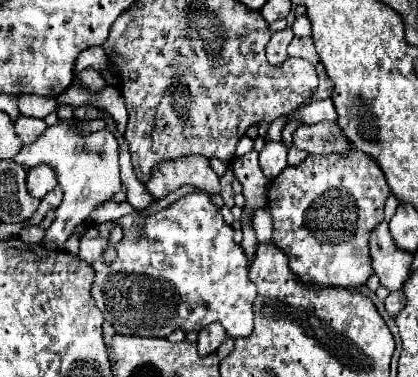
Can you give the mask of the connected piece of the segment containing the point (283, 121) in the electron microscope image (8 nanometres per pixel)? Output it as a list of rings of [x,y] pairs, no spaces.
[[[281,116],[279,120],[275,120],[275,122],[269,126],[267,140],[281,140],[281,132],[283,132],[283,128],[287,126],[287,122],[289,122],[289,116]]]

